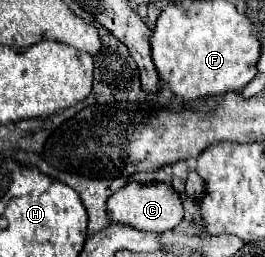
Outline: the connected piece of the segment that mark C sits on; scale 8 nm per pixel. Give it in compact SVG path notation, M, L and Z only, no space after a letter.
M129 182L129 186L123 186L121 190L117 190L117 194L113 194L113 198L109 198L107 214L115 224L127 224L141 232L163 234L167 230L173 230L183 220L183 206L179 194L169 184Z

